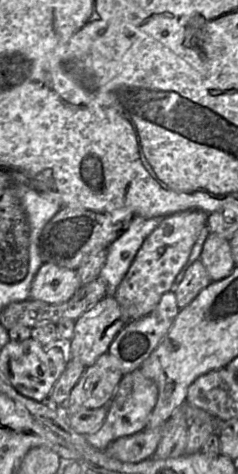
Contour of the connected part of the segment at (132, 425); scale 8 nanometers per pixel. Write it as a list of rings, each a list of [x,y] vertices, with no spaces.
[[[140,369],[123,375],[112,400],[106,405],[108,414],[105,422],[94,433],[84,435],[87,442],[94,448],[104,451],[112,442],[119,438],[144,431],[156,406],[157,399],[158,388],[156,384],[145,377]]]

